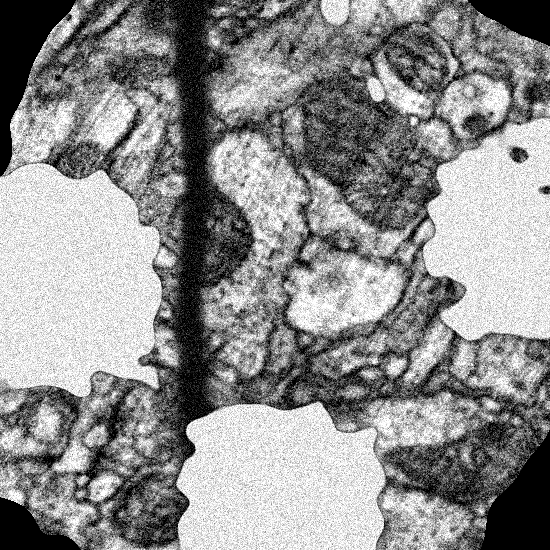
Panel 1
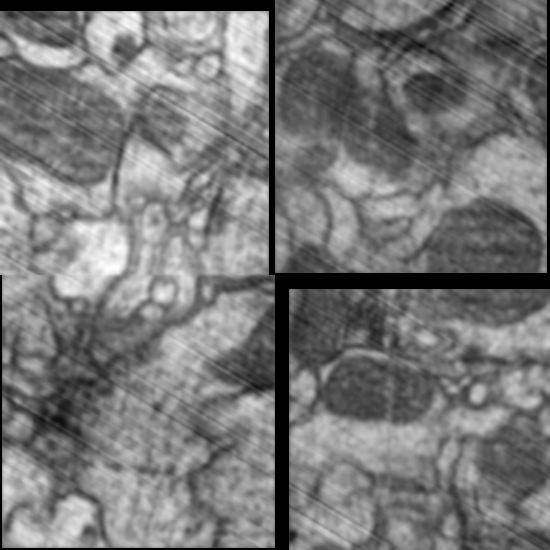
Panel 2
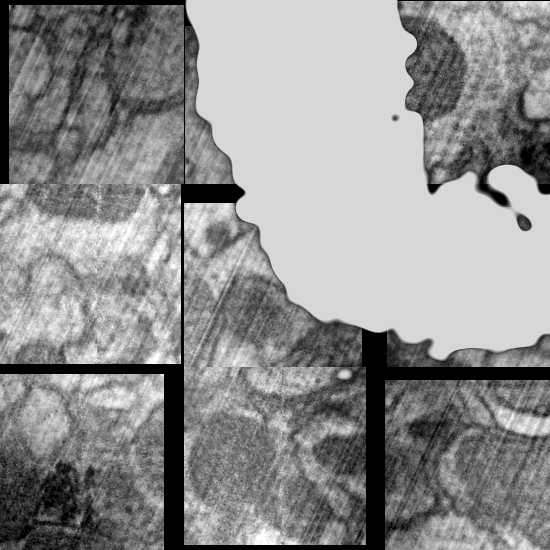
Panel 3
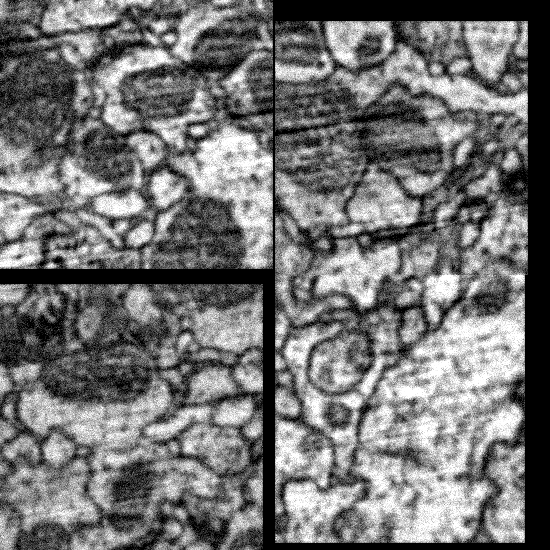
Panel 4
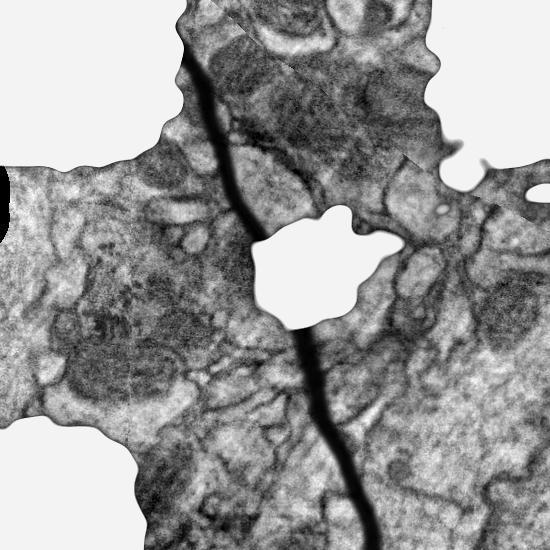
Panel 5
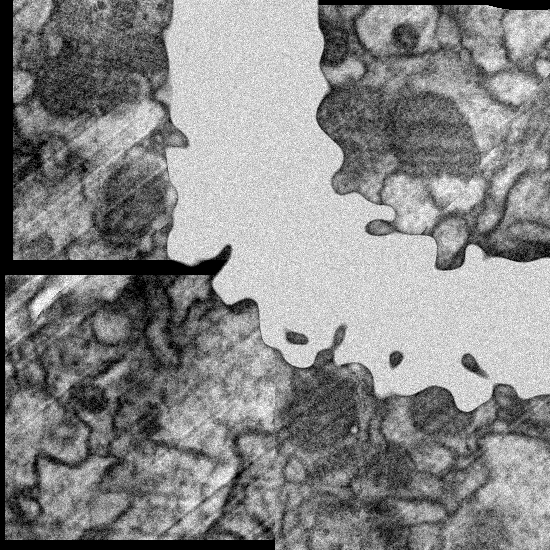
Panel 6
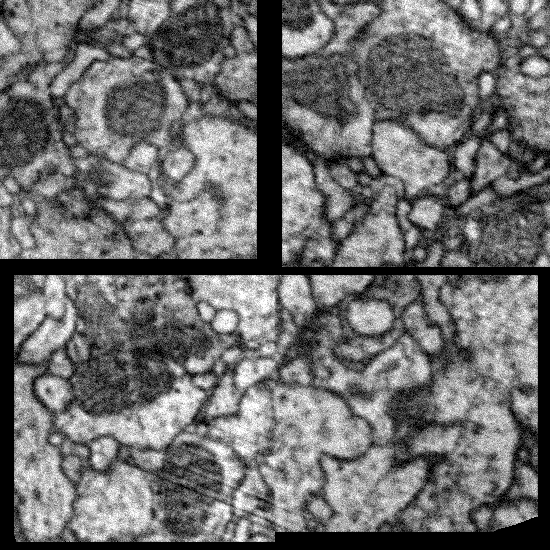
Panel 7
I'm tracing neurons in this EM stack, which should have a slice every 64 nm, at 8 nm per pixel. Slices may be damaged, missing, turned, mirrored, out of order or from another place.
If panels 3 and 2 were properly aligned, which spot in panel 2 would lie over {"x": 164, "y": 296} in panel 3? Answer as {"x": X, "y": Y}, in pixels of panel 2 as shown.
{"x": 456, "y": 495}

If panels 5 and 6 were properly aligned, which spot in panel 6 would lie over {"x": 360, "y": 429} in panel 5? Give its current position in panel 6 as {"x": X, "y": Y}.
{"x": 110, "y": 383}

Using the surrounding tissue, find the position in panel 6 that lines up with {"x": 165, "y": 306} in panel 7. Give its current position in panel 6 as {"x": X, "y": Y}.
{"x": 143, "y": 18}

